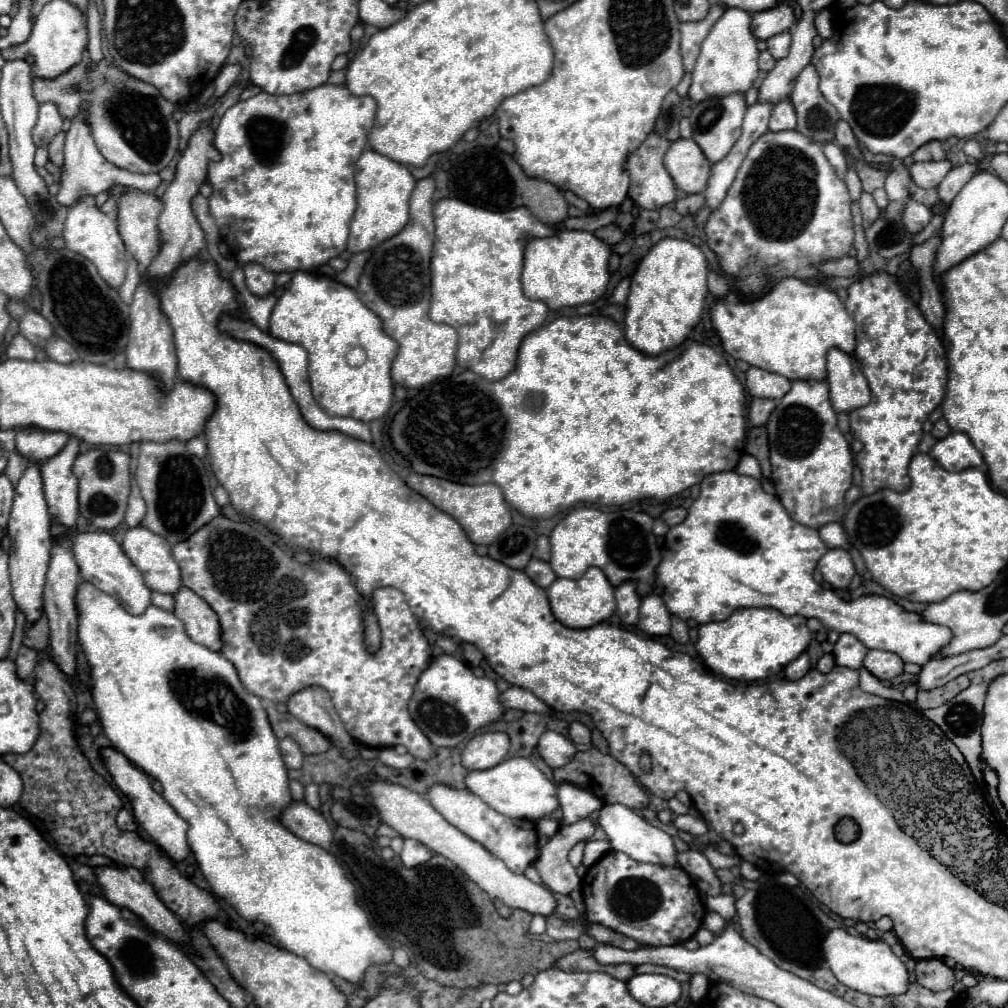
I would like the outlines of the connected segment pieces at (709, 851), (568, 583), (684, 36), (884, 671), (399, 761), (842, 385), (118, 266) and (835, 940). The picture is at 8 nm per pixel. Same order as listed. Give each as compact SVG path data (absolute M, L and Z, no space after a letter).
M705 846L703 854L707 856L707 860L711 862L713 868L731 868L731 866L739 866L741 864L741 858L737 854L727 856L727 854L719 852L715 846Z
M589 568L583 578L579 580L567 580L567 578L557 578L549 588L549 604L553 610L553 616L567 628L591 628L595 624L607 622L609 616L615 612L615 596L613 596L613 586L605 578L601 568Z
M711 6L711 12L701 22L685 22L679 26L679 30L681 30L681 56L683 56L685 72L693 70L695 60L699 56L701 42L705 40L707 32L719 20L721 14L723 14L723 6Z
M869 650L863 660L863 666L879 680L891 680L903 674L903 660L893 652L885 650Z
M381 748L381 750L377 750L377 756L379 756L379 760L383 764L387 764L391 768L399 768L399 770L401 768L407 768L407 766L411 766L415 762L415 758L411 754L399 756L399 754L395 754L393 748Z
M837 348L827 354L827 384L835 412L851 412L871 400L869 384L855 356Z
M87 196L77 206L73 206L69 210L67 220L65 220L65 228L63 228L63 242L65 242L65 248L89 258L97 266L99 274L103 276L103 280L107 280L109 286L119 288L123 284L125 270L127 270L125 244L117 232L117 222L97 208L95 198Z
M831 930L823 940L823 952L835 978L855 992L863 992L869 996L891 996L907 992L907 966L893 954L891 946L887 946L883 940L867 940L851 936L845 930Z

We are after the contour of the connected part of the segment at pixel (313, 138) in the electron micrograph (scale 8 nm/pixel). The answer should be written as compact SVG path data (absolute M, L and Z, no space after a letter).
M323 84L317 88L311 88L307 92L299 92L299 94L291 94L291 96L273 96L267 92L261 92L245 102L237 102L235 106L231 106L217 130L215 130L215 138L213 138L213 146L217 148L217 152L221 154L219 162L211 162L207 166L207 182L213 188L213 194L209 196L209 208L211 214L217 222L219 234L223 232L225 242L229 244L231 252L235 252L235 258L241 266L249 264L249 262L257 262L263 264L263 268L267 268L269 272L311 272L313 268L327 264L331 258L339 256L345 246L347 246L347 236L349 236L349 224L351 224L351 216L355 212L355 180L353 180L353 172L355 172L355 160L359 160L363 148L365 148L365 140L367 140L367 132L373 126L375 120L375 110L377 104L371 96L351 96L351 92L345 86L331 86L331 84Z

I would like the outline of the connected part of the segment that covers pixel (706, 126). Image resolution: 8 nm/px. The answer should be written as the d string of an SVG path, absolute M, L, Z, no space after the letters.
M731 94L725 96L721 100L711 98L699 104L693 104L691 110L691 128L693 128L693 140L699 144L699 148L703 150L705 158L715 164L719 160L723 160L723 156L727 156L727 152L733 148L735 140L739 138L741 132L741 124L743 124L743 116L745 116L745 96L743 94Z

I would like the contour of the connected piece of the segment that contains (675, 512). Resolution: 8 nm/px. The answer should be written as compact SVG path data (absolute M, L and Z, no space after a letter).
M671 508L671 510L665 510L661 518L663 518L669 526L675 526L675 524L681 524L681 522L687 518L687 510L685 510L685 508Z

